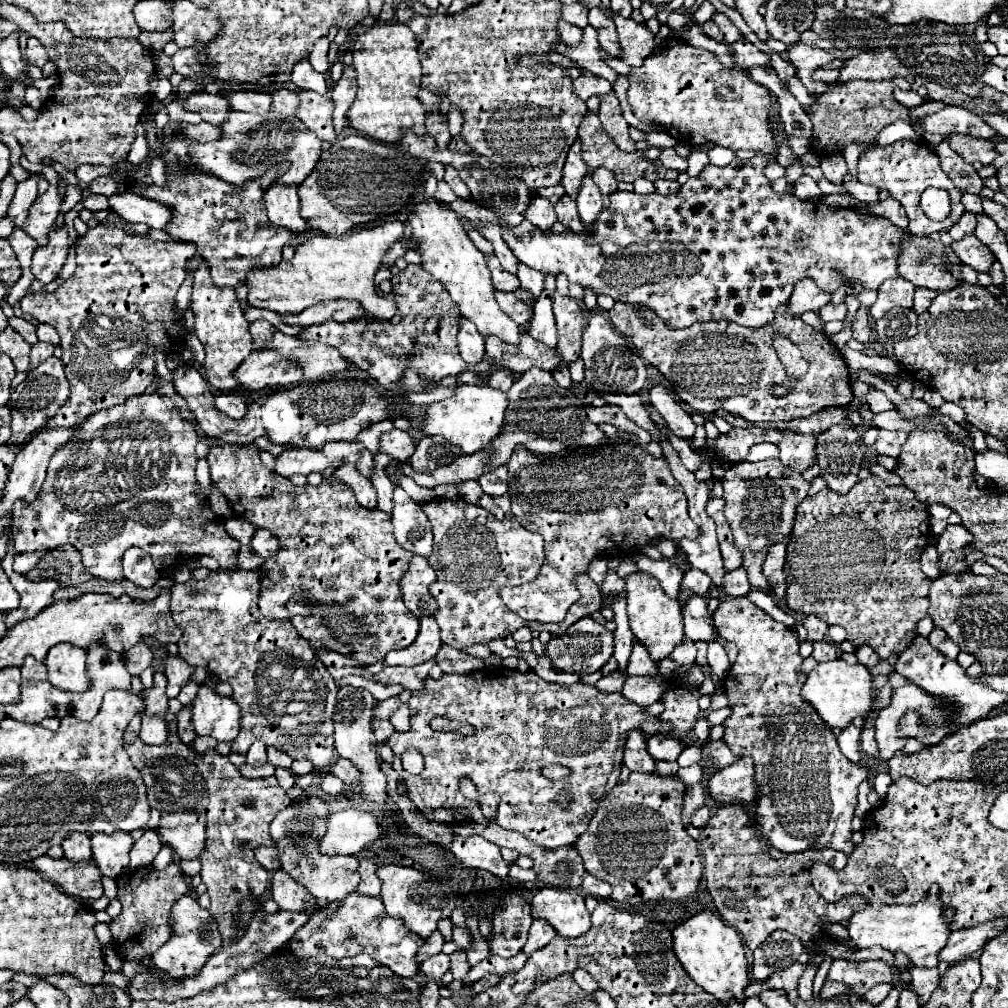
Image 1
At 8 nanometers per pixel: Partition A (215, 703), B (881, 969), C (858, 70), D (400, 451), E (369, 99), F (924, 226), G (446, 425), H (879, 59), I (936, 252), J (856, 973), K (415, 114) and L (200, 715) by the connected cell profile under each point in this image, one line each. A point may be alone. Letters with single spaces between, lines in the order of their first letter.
A L
B J
C H
D
E K
F
G
I

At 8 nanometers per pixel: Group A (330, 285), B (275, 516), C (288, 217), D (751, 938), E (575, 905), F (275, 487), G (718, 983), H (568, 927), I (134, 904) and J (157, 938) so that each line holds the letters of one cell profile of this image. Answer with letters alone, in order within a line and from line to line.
A
B F
C
D
E H
G
I J

